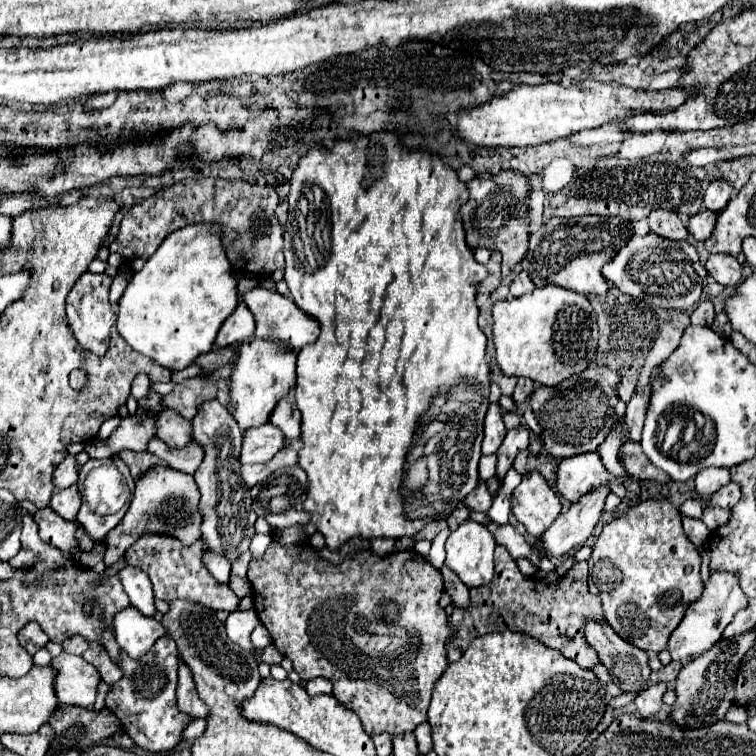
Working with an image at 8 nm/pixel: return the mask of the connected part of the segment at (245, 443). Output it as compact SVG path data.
M272 424L248 428L242 438L240 464L254 464L270 460L278 450L284 448L284 436Z

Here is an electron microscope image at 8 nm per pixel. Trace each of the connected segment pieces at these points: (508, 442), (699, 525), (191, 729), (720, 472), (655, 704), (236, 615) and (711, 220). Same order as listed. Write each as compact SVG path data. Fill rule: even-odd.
M524 426L514 428L514 430L510 430L510 432L506 434L502 446L500 446L498 452L496 452L496 454L498 454L498 466L496 466L496 478L498 478L498 480L502 480L502 478L506 476L506 472L510 470L516 454L518 454L520 450L528 448L528 442L530 442L530 440L528 440L528 430L526 430Z
M684 518L682 524L684 524L686 536L690 538L690 542L692 542L694 546L702 546L702 544L708 540L710 530L708 530L708 526L706 526L702 520L696 520L696 518Z
M196 719L191 722L182 733L184 740L195 740L200 737L206 729L206 719Z
M706 468L696 476L696 492L702 496L704 506L710 502L714 492L730 482L730 472L726 468Z
M664 682L652 684L652 686L648 686L646 690L642 690L642 692L636 696L636 700L634 700L638 714L640 714L642 718L656 716L658 710L662 708L662 704L664 704L662 698L664 698L666 690L668 690L668 686L666 686Z
M254 610L232 612L232 614L226 618L226 622L224 622L228 638L230 638L234 644L238 644L240 648L244 648L244 650L247 651L253 650L253 645L250 644L250 634L252 634L252 630L254 630L258 624L260 624L260 620L258 620L258 616L256 616Z
M702 210L696 216L692 216L688 220L688 232L696 236L696 240L706 240L712 232L714 232L714 224L716 224L718 212L710 212L710 210Z

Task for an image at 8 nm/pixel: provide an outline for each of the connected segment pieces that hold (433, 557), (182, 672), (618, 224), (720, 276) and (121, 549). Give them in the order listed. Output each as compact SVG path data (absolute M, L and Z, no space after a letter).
M446 528L433 539L430 551L426 557L427 561L437 569L440 569L445 563L445 542L450 532L450 529Z
M178 660L178 708L182 708L182 712L194 716L194 718L206 718L210 708L200 700L194 678L192 678L192 670L186 666L184 660Z
M618 216L550 218L548 224L542 224L540 230L530 234L524 266L538 288L554 284L580 294L604 296L610 290L610 284L602 276L602 268L616 256L616 250L620 246L626 246L630 242L632 234L634 232L630 222Z
M710 254L706 270L722 286L736 286L742 276L742 264L730 254Z
M150 470L142 480L136 480L136 492L134 498L126 510L126 516L120 520L116 528L110 530L110 536L106 538L106 566L112 566L118 562L118 558L142 536L142 532L166 532L170 536L176 536L184 544L192 544L200 540L200 522L202 516L198 512L198 500L200 492L190 474L178 472L178 470Z

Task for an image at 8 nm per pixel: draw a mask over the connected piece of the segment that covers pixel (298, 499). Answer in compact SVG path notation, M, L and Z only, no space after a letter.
M288 466L272 472L262 484L256 484L252 488L252 510L260 516L266 518L268 524L274 530L294 526L294 524L308 524L308 514L302 508L302 502L306 500L308 494L308 478L302 468L298 466Z

